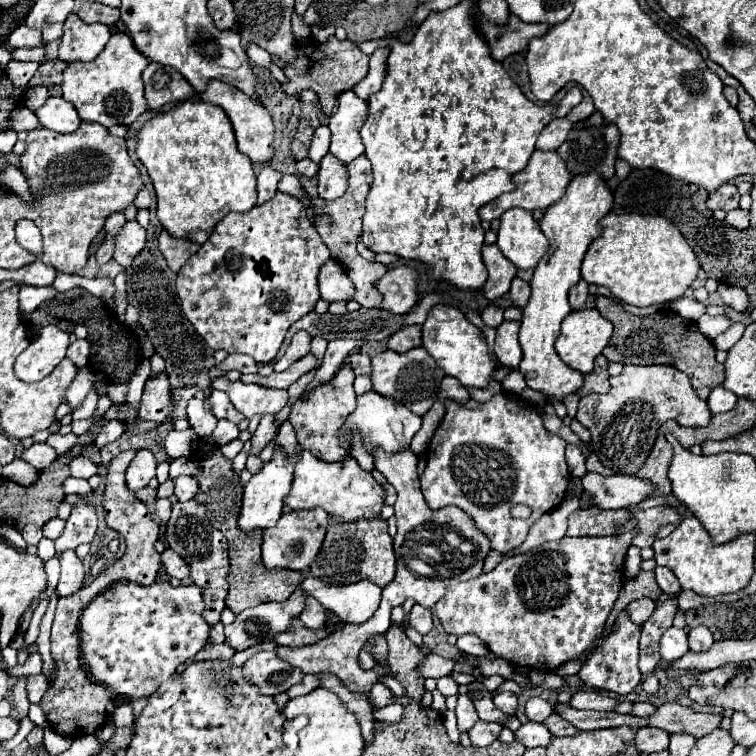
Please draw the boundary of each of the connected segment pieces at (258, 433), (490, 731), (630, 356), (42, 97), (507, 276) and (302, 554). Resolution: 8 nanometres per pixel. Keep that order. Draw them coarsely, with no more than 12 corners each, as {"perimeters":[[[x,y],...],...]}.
{"perimeters":[[[263,416],[251,442],[259,454],[277,434],[275,416]],[[477,720],[469,740],[489,746],[497,740],[501,724]],[[607,296],[609,362],[671,364],[699,398],[723,384],[723,364],[695,322],[673,310],[633,316]],[[39,84],[25,92],[25,104],[35,110],[49,96],[47,86]],[[495,244],[483,246],[489,278],[479,294],[497,300],[509,292],[517,268]],[[321,508],[263,530],[267,568],[305,570],[325,538]]]}

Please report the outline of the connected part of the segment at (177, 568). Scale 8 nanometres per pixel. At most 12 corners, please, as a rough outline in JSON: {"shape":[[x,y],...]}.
{"shape":[[171,548],[161,554],[161,566],[169,578],[183,580],[189,566]]}

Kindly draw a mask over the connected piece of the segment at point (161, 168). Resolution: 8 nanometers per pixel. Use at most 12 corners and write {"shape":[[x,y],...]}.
{"shape":[[219,106],[151,118],[137,158],[161,226],[203,244],[257,204]]}

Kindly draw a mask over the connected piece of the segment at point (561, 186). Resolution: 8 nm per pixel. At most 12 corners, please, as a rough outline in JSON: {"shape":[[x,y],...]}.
{"shape":[[535,150],[513,176],[515,190],[479,210],[497,220],[509,208],[549,208],[571,182],[555,152]]}

